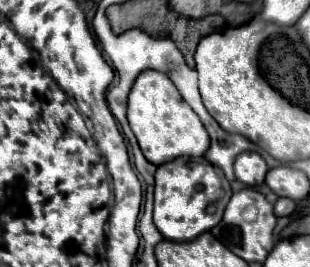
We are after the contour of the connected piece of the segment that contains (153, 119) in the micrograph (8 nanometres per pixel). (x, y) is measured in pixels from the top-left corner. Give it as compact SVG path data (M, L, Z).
M144 71L138 75L128 95L128 121L144 157L156 165L168 163L180 155L202 157L210 147L208 133L198 115L182 99L180 91L168 79L168 75L160 71Z

